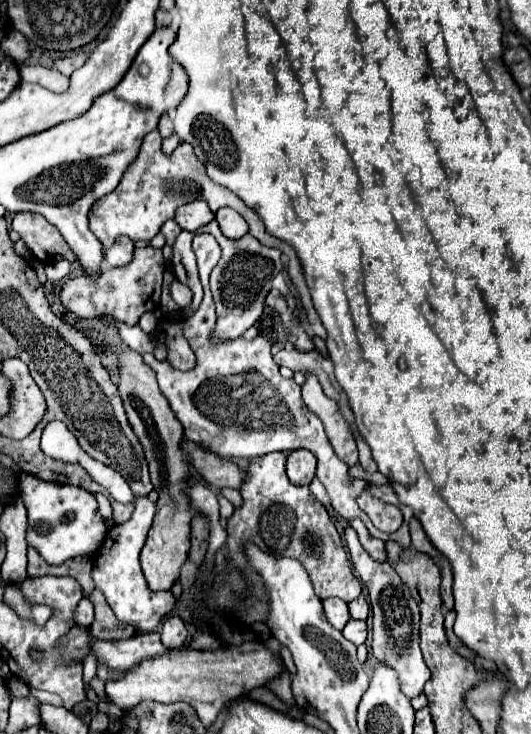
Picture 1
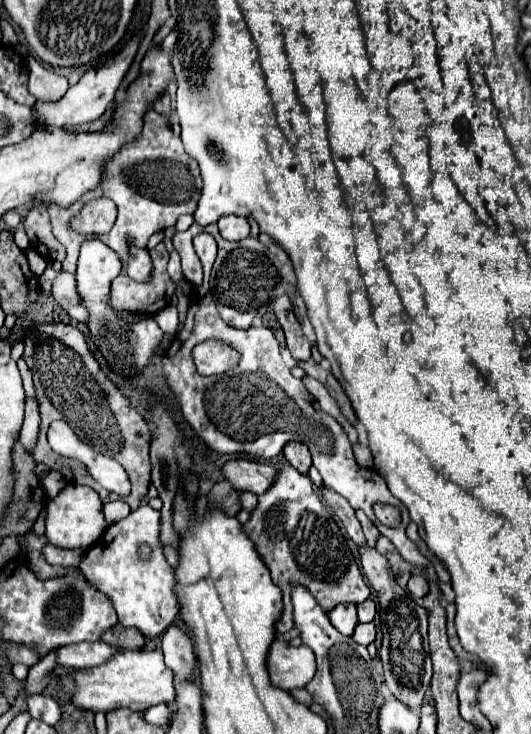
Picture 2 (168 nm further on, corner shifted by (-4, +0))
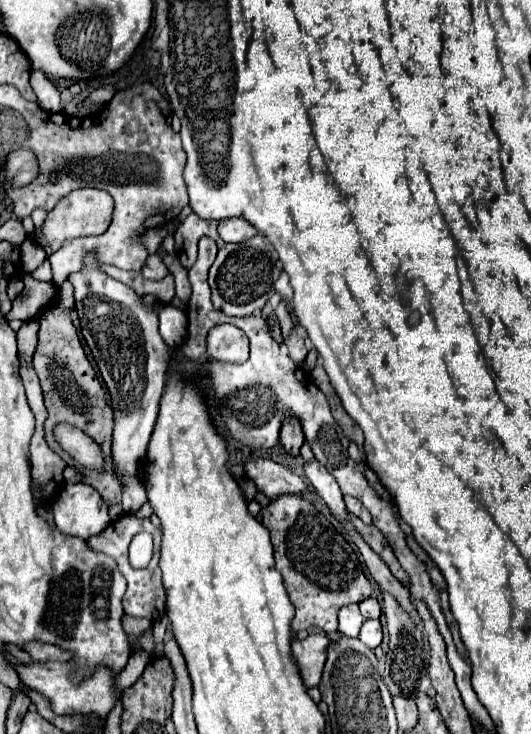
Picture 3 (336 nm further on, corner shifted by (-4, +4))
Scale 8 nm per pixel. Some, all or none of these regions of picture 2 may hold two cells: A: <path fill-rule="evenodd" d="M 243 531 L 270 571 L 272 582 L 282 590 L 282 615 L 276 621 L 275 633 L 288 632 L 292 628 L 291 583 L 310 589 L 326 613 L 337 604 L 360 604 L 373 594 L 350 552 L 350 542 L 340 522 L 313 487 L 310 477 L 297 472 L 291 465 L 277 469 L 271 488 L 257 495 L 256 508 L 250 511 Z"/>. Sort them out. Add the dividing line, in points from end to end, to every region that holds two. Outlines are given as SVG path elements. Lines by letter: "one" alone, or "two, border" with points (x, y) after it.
A: one

